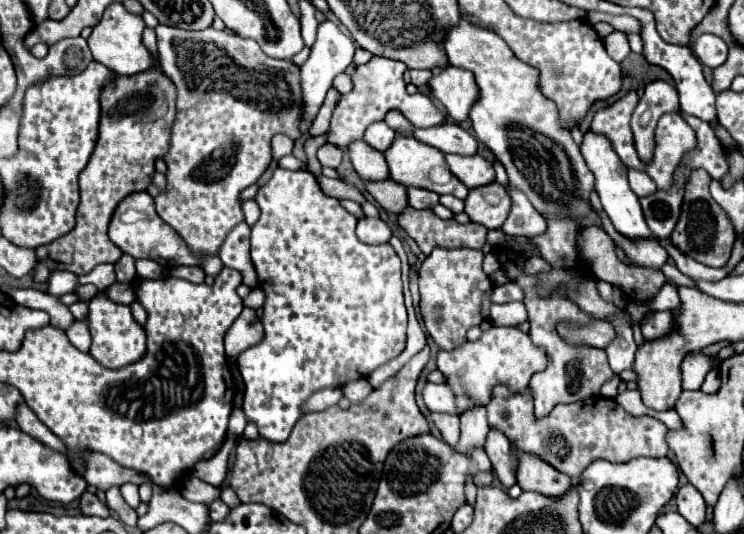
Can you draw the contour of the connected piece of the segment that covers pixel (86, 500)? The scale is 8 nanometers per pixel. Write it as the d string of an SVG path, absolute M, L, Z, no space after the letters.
M86 491L80 499L80 509L84 515L98 515L98 517L106 517L108 515L108 507L98 499L98 495Z

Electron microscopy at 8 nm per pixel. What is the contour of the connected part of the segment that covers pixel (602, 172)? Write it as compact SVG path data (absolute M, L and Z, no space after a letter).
M588 129L582 137L580 153L582 153L588 169L596 177L596 193L600 195L602 207L604 207L606 215L610 217L610 221L614 223L616 231L626 237L652 237L652 233L644 221L640 201L628 185L628 177L626 177L628 169L626 169L626 165L622 165L620 157L614 153L614 147L610 145L610 141L606 141L606 137L602 137L602 133L594 133L592 129Z

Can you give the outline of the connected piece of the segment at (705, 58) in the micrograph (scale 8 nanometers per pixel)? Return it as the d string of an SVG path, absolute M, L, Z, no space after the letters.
M702 35L698 37L698 41L694 43L692 51L698 55L698 59L708 65L708 67L718 67L726 61L728 57L728 45L716 37L716 35Z

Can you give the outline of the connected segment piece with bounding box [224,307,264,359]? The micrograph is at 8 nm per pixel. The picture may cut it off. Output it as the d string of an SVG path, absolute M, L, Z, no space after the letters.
M244 307L240 317L226 333L226 339L224 339L226 355L236 359L238 353L250 349L250 345L258 345L258 341L262 341L262 333L264 333L264 327L256 311L250 307Z

